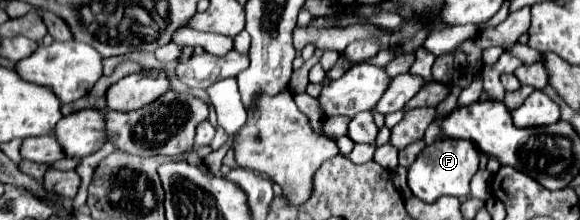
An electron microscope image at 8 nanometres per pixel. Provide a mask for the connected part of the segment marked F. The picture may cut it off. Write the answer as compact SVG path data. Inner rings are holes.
M436 139L432 145L424 147L416 163L408 169L408 187L418 199L424 199L424 203L434 203L440 195L462 199L470 193L470 179L478 171L478 159L480 153L476 145L466 139Z

